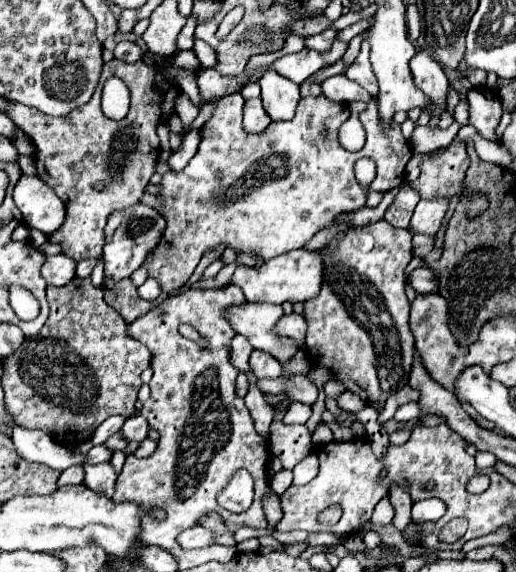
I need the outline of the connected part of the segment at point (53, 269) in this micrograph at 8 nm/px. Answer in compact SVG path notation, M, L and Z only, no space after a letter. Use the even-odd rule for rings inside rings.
M56 254L56 256L48 256L40 274L46 280L48 286L64 286L70 280L74 280L74 272L76 272L76 260L64 256L64 254Z

